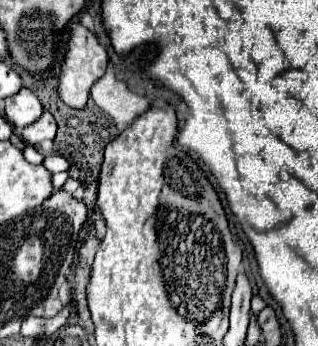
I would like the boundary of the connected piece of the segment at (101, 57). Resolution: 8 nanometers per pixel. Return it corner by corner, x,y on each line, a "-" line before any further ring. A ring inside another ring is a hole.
72,24
72,38
68,42
68,52
56,74
60,98
70,108
84,108
86,100
90,98
90,88
98,78
106,74
106,66
108,66
108,54
106,54
106,48
98,42
96,34
86,30
82,24

